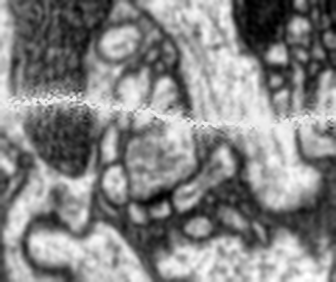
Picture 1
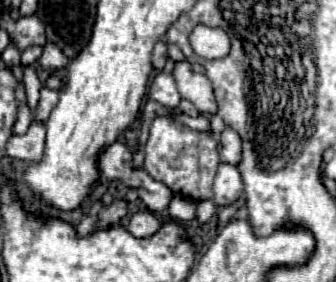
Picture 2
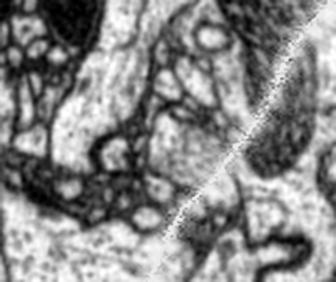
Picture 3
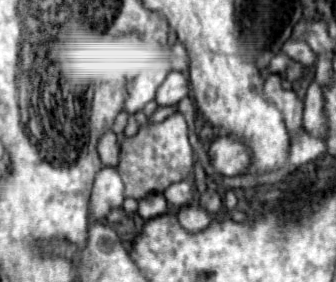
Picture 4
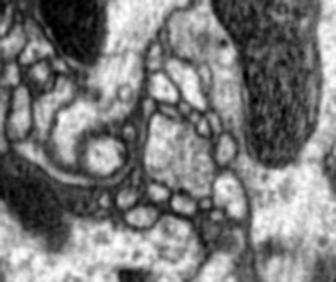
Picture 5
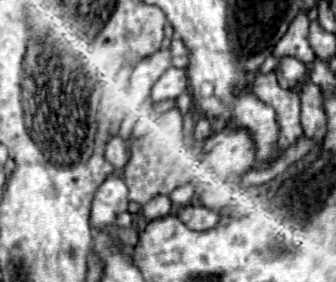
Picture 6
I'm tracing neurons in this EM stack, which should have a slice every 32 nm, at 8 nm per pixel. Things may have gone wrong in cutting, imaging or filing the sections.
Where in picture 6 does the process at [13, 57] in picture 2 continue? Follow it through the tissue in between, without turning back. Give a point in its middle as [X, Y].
[323, 76]

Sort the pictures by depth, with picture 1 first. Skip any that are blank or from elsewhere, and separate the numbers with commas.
1, 2, 3, 4, 5, 6

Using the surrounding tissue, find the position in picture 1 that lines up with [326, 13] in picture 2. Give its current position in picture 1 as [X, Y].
[3, 12]

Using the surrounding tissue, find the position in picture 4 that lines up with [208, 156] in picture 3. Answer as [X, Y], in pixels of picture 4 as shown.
[132, 160]

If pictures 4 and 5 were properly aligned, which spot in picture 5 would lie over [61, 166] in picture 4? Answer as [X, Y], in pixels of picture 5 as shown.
[274, 166]

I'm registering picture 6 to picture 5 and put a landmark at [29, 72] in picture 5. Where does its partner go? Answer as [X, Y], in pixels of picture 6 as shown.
[302, 68]

